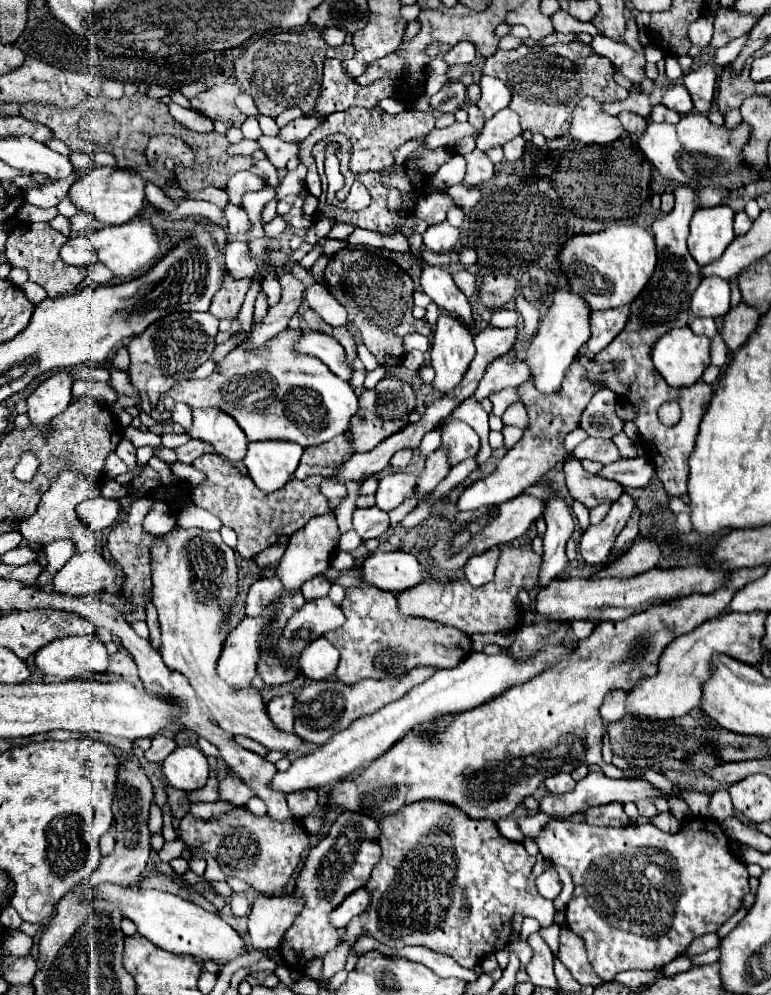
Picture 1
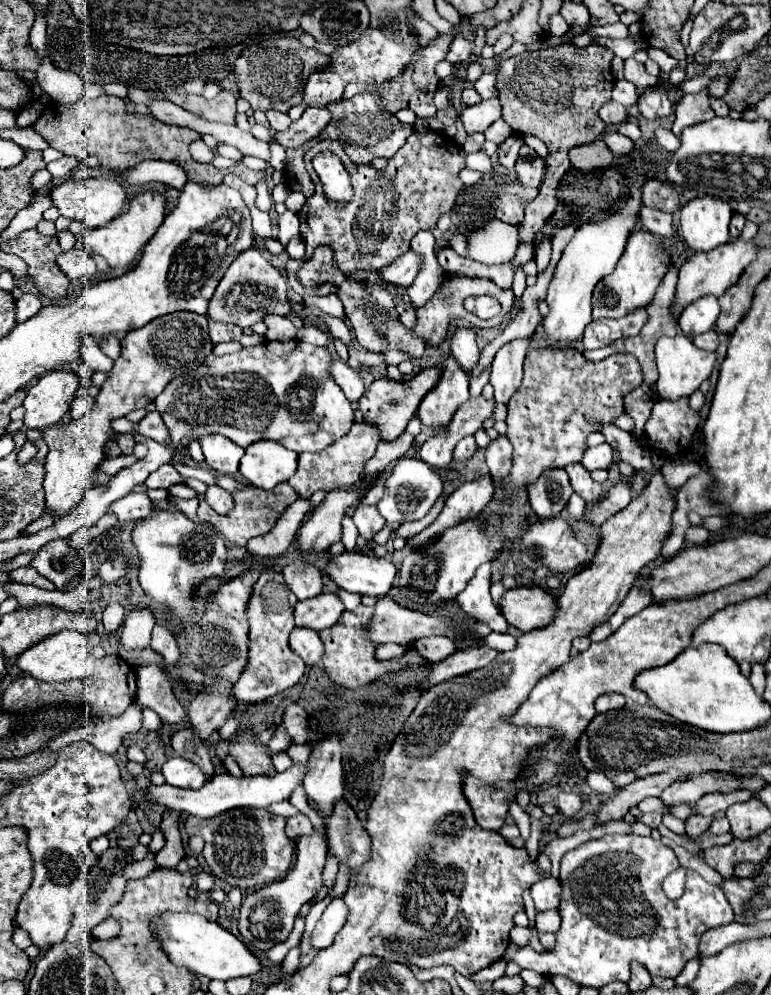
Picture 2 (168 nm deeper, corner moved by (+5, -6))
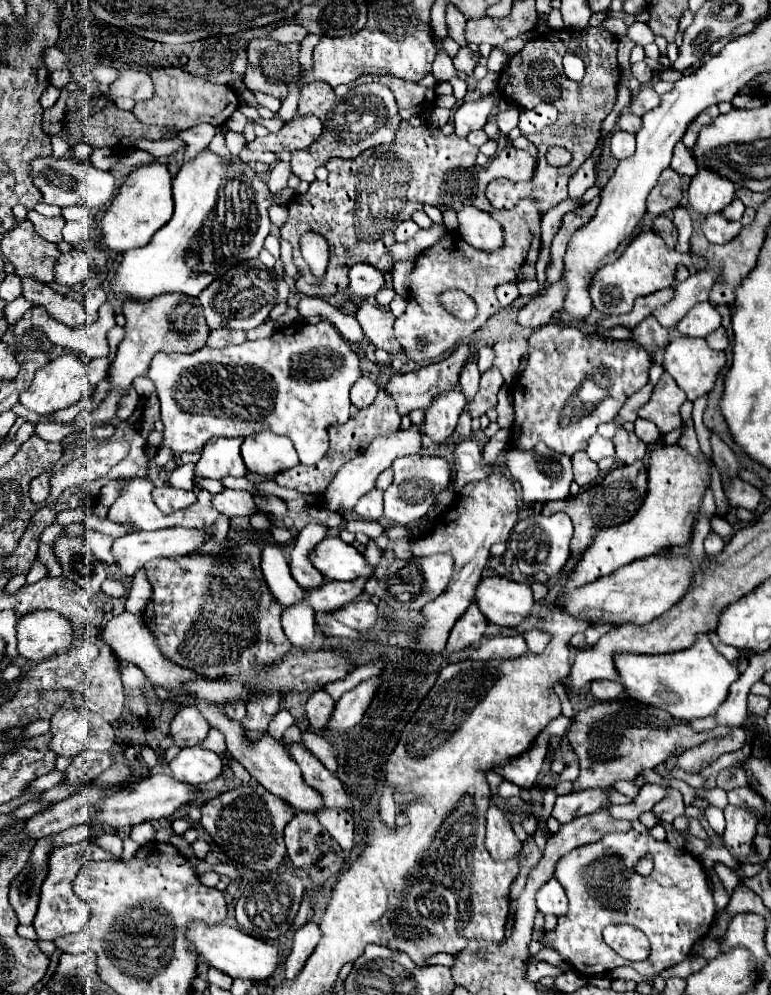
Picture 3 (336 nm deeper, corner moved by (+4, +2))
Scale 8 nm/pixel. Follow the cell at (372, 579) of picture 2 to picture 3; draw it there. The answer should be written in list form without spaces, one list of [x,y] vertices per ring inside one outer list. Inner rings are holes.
[[[325,537],[317,543],[313,553],[309,553],[309,561],[323,577],[337,581],[353,581],[371,573],[363,553],[339,537]]]

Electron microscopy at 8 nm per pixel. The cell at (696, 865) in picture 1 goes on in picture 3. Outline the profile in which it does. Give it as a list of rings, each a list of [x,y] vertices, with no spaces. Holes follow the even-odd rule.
[[[633,829],[627,831],[627,833],[609,833],[599,843],[577,847],[575,851],[571,851],[569,855],[563,855],[557,861],[555,877],[567,893],[569,913],[559,919],[559,925],[557,925],[555,931],[545,933],[545,941],[549,941],[553,945],[553,949],[559,951],[565,957],[565,961],[571,967],[575,967],[577,971],[581,971],[583,975],[603,973],[603,971],[611,971],[611,969],[621,967],[621,965],[629,965],[635,971],[639,971],[643,977],[653,979],[663,969],[673,967],[673,965],[681,963],[683,959],[687,959],[689,953],[691,953],[691,947],[695,945],[695,941],[699,941],[709,931],[709,927],[715,919],[715,901],[713,901],[711,889],[707,885],[705,871],[703,871],[701,863],[697,861],[697,857],[693,857],[685,849],[671,847],[667,841],[655,841],[649,833],[639,835]],[[645,853],[653,855],[655,869],[653,869],[651,875],[639,877],[633,871],[633,865]],[[609,923],[627,923],[627,925],[633,925],[633,927],[641,929],[647,935],[649,943],[651,943],[651,955],[641,963],[631,963],[631,961],[619,957],[603,941],[603,935],[601,935],[603,929]]]

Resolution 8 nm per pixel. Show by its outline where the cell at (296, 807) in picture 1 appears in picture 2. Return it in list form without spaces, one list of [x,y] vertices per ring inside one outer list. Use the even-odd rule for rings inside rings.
[[[298,813],[294,817],[288,817],[288,823],[286,823],[286,835],[290,839],[296,839],[300,835],[308,835],[312,833],[312,823],[308,819],[308,815],[304,813]]]

